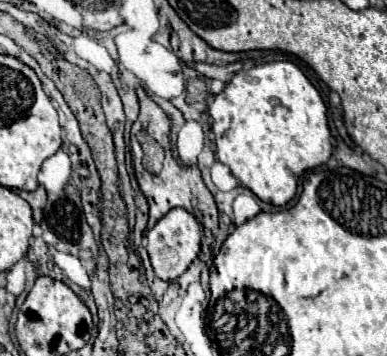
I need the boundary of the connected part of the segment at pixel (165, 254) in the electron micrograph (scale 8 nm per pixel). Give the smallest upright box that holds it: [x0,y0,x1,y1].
[147,209,201,281]

